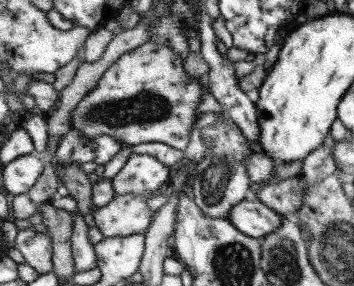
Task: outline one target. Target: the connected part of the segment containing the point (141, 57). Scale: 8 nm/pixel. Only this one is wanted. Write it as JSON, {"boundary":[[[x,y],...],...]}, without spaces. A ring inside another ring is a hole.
{"boundary":[[[148,42],[127,54],[123,54],[112,64],[97,82],[97,88],[87,93],[84,100],[73,110],[73,127],[89,137],[109,135],[117,141],[129,144],[160,142],[180,149],[189,146],[190,132],[199,116],[199,108],[203,106],[203,93],[207,86],[203,78],[196,78],[186,71],[185,59],[177,56],[174,49],[164,44]]]}

